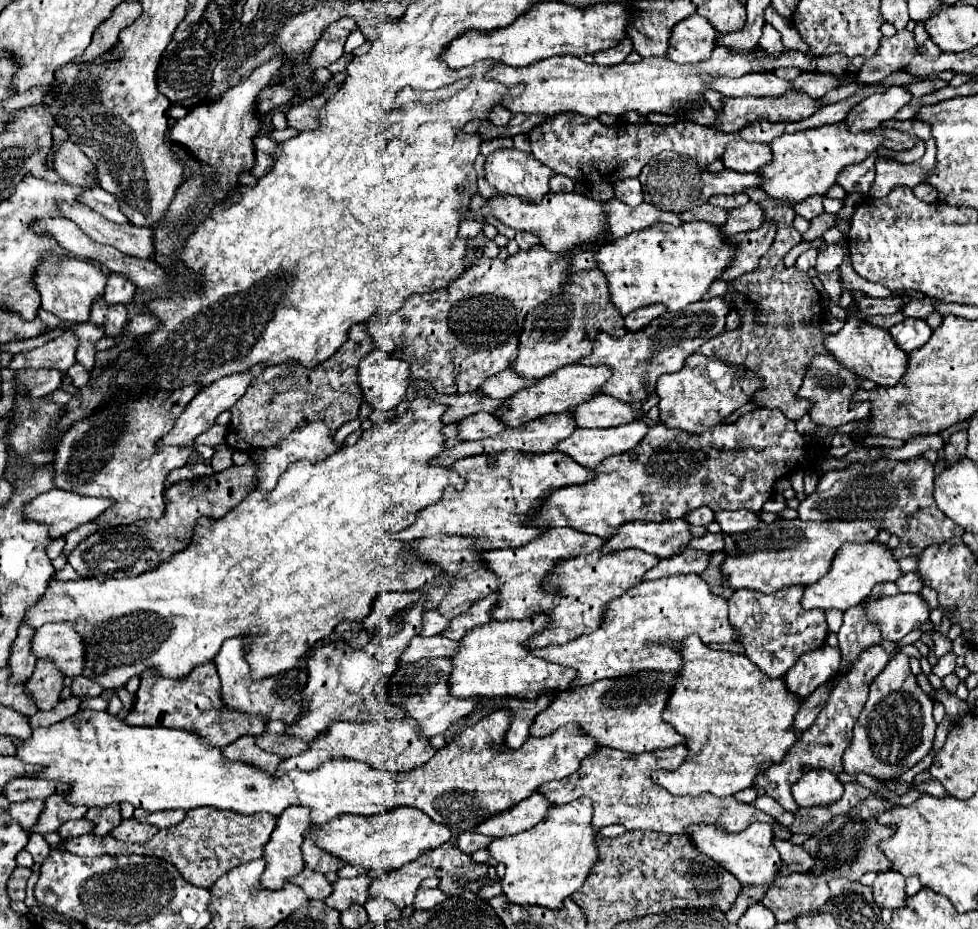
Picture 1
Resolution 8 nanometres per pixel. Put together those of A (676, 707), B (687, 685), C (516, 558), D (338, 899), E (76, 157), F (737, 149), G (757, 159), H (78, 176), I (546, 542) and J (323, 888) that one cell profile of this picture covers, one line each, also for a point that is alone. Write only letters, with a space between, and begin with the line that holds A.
A B
C I
D
E H
F G
J

